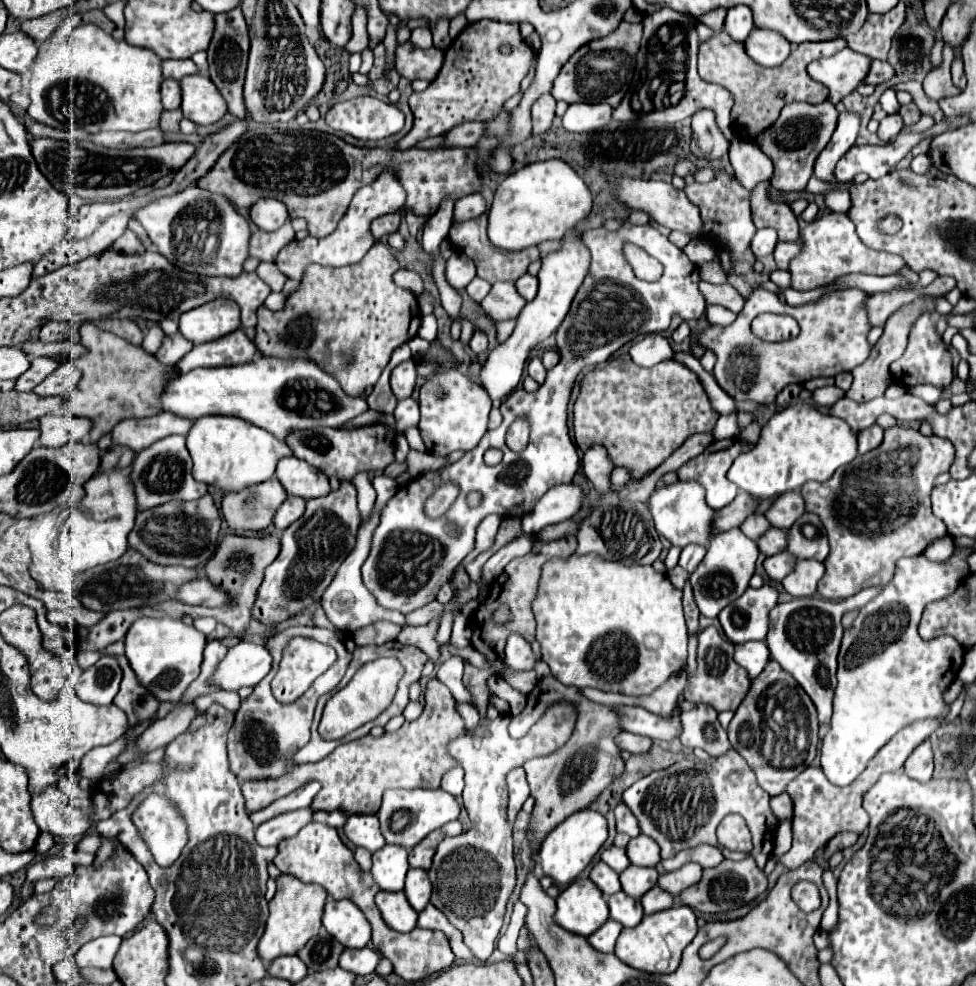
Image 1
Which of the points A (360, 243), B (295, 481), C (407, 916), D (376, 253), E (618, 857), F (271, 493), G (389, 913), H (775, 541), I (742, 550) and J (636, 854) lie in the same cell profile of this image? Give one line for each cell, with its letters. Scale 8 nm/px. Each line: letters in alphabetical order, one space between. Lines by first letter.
A
B
C G
D
E
F
H
I
J

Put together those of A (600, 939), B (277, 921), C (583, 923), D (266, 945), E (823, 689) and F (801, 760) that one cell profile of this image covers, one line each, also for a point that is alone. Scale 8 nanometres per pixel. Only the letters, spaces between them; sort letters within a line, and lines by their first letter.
A
B D
C
E
F

